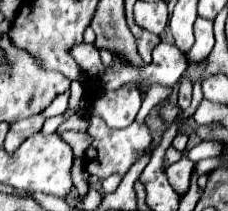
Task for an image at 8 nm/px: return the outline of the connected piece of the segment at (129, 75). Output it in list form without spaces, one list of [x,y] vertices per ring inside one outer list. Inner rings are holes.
[[[159,43],[153,49],[153,61],[145,65],[131,65],[114,72],[105,71],[101,78],[106,91],[117,90],[129,82],[141,81],[145,85],[163,85],[163,87],[177,87],[183,71],[187,67],[185,53],[181,53],[175,45]]]

